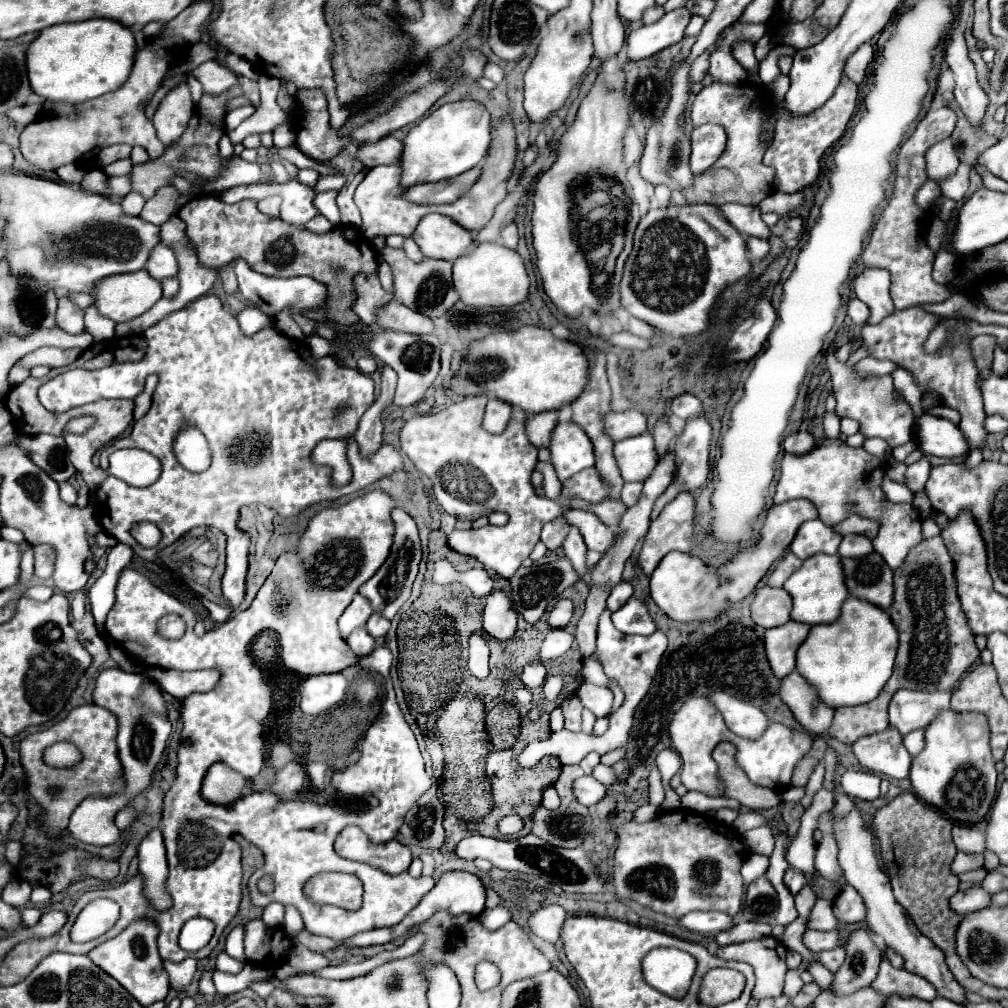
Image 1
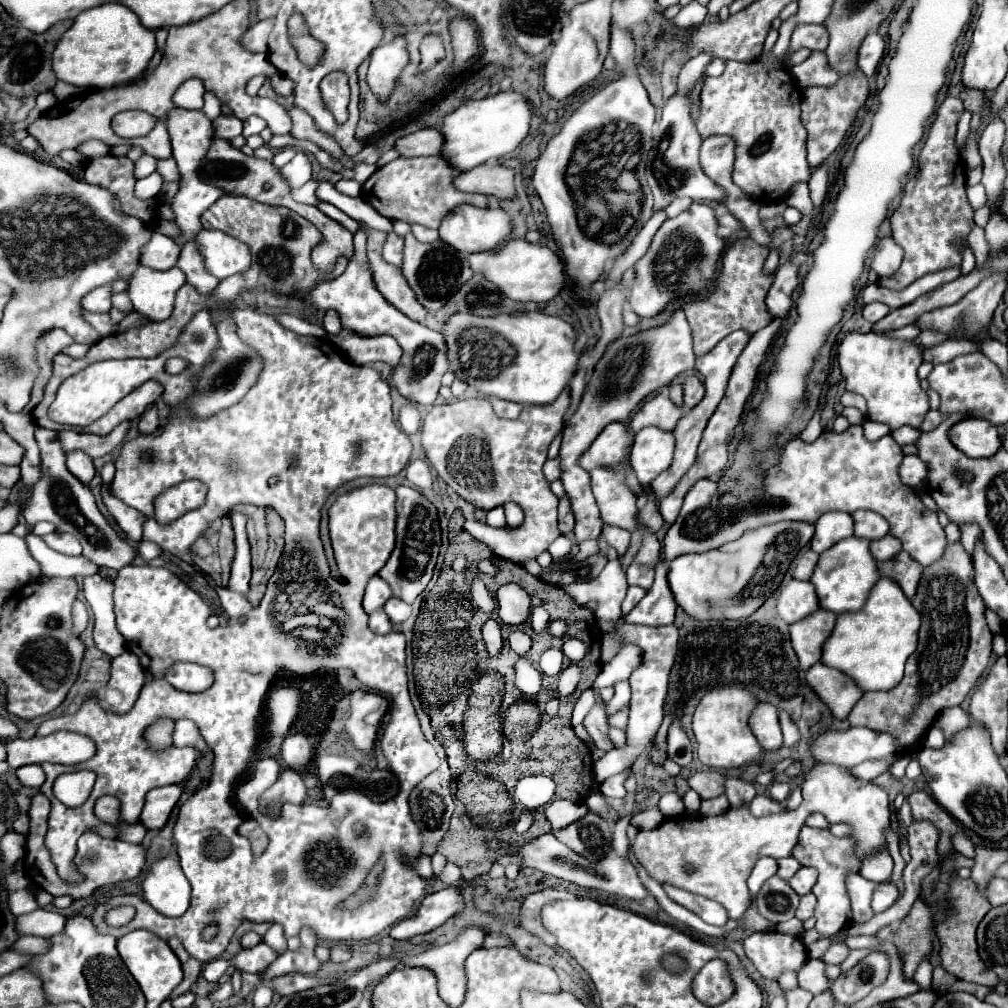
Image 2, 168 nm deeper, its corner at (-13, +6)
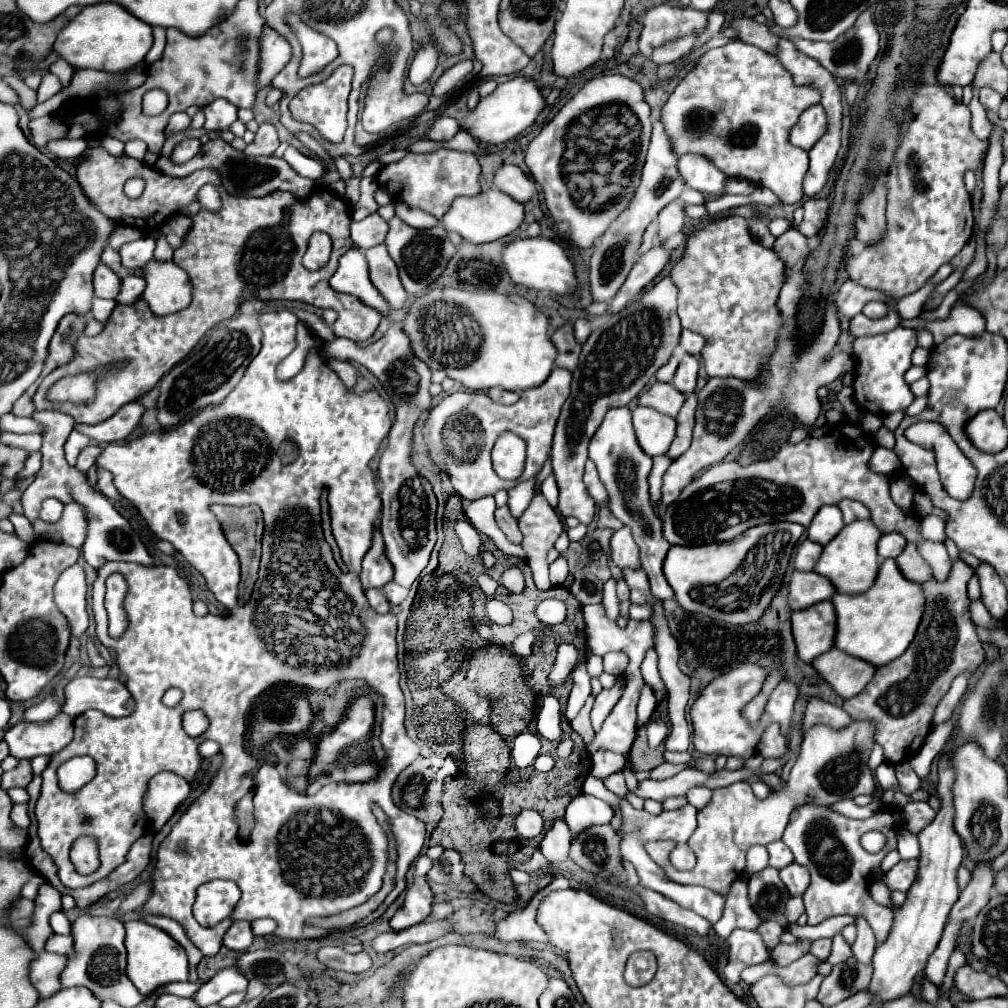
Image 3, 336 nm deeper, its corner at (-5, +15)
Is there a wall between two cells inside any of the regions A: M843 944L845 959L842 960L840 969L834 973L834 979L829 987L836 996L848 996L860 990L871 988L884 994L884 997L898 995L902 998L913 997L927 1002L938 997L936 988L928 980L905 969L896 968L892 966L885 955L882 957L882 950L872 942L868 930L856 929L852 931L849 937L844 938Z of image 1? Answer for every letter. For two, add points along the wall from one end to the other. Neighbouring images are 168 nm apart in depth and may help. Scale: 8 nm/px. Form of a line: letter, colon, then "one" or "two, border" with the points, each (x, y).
A: two, border (882, 957), (878, 965), (877, 974), (872, 980), (870, 987)

